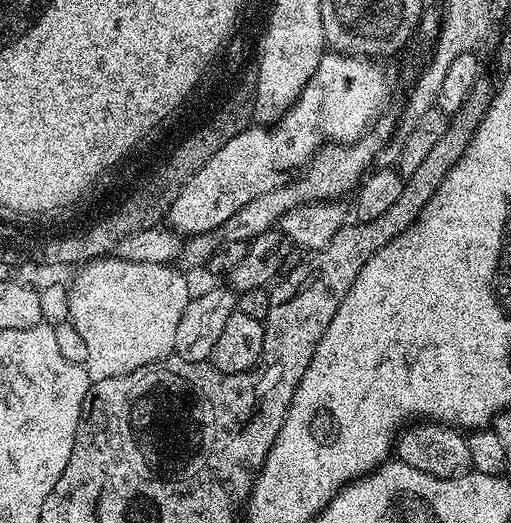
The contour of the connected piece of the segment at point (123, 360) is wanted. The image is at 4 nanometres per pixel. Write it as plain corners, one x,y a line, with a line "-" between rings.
167,263
160,271
116,273
116,285
84,285
84,295
68,295
68,317
86,342
86,368
92,381
126,375
138,367
163,361
174,349
174,331
190,300
188,281

